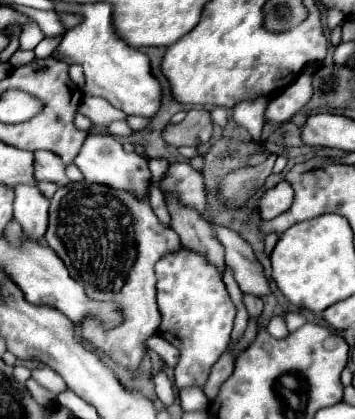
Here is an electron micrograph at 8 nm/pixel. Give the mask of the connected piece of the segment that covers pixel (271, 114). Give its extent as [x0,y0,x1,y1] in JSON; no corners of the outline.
[265,62,317,123]

